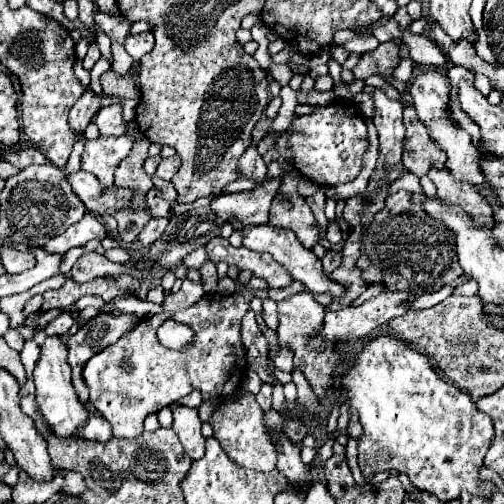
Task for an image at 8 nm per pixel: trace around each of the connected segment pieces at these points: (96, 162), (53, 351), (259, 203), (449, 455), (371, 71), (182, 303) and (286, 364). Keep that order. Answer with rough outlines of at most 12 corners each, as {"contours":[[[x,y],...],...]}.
{"contours":[[[126,135],[86,141],[82,169],[114,187],[114,169],[130,153]],[[34,333],[36,403],[58,435],[88,419],[70,383],[66,345]],[[266,177],[252,191],[220,193],[210,207],[224,221],[268,221],[282,177]],[[404,339],[340,375],[366,479],[490,497],[492,419]],[[388,41],[362,55],[352,71],[356,79],[394,75],[398,45]],[[184,279],[164,301],[164,311],[176,313],[204,297],[200,281]],[[280,345],[280,353],[274,355],[276,367],[290,373],[292,351],[286,345]]]}

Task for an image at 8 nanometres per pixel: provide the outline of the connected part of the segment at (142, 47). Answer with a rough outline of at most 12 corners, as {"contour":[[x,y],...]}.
{"contour":[[152,33],[128,35],[126,51],[134,61],[150,53],[154,47]]}

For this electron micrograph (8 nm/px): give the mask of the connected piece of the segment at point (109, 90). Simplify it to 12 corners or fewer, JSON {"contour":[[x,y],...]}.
{"contour":[[140,65],[124,76],[111,69],[101,75],[103,95],[138,100],[139,92],[132,75]]}

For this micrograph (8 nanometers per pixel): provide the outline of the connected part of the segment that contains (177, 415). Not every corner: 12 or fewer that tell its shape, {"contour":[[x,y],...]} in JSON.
{"contour":[[174,405],[174,431],[192,459],[204,455],[198,409]]}

